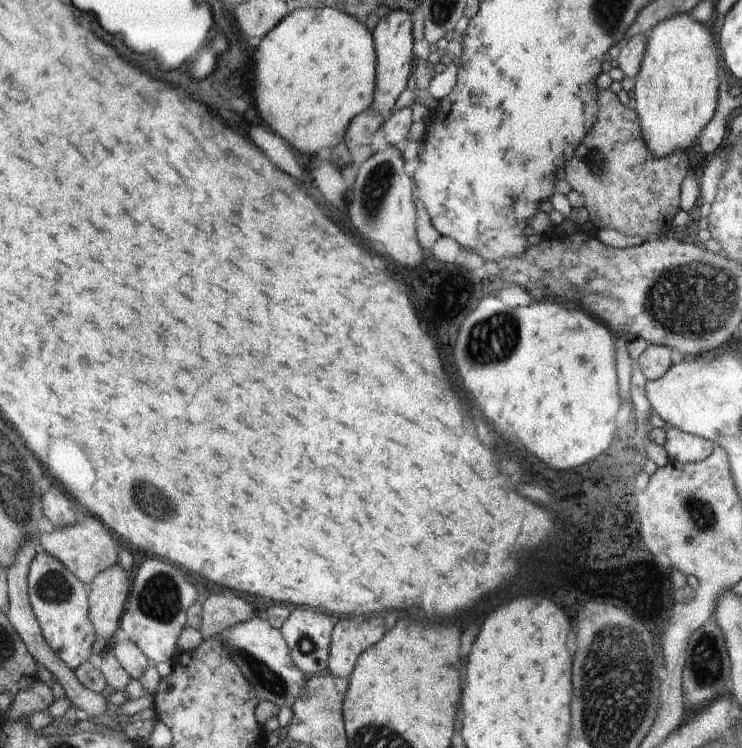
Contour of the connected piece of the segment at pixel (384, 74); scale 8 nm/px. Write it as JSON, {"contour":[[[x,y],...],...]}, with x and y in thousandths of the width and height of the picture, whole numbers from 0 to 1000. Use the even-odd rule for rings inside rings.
{"contour":[[[532,13],[509,28],[501,48],[507,68],[507,110],[501,142],[497,147],[522,158],[528,151],[539,124],[549,118],[549,110],[557,96],[561,75],[557,68],[559,57],[555,45],[555,25],[551,15]]]}

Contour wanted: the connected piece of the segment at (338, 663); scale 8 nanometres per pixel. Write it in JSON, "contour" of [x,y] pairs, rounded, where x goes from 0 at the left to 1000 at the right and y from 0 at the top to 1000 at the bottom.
{"contour":[[[515,824],[499,829],[461,826],[449,834],[441,898],[470,906],[482,878],[497,864],[515,856],[520,845]]]}

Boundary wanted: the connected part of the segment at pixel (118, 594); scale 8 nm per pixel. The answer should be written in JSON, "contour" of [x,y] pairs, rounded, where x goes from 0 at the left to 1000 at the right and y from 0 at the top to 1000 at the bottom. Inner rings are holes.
{"contour":[[[160,754],[128,770],[119,785],[120,828],[131,853],[146,857],[160,840],[177,779]]]}

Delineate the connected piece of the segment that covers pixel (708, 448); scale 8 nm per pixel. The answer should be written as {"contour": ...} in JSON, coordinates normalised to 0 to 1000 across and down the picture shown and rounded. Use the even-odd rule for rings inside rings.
{"contour":[[[908,571],[900,575],[898,580],[895,599],[900,606],[902,615],[910,615],[922,622],[939,619],[954,612],[965,595],[958,588]]]}

